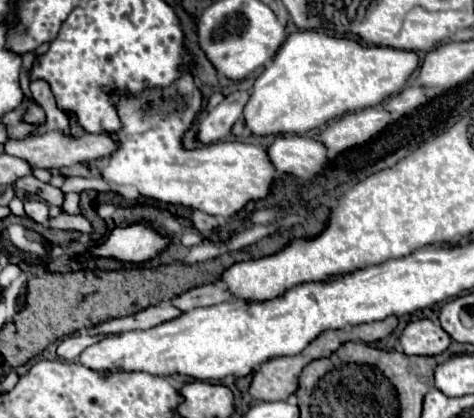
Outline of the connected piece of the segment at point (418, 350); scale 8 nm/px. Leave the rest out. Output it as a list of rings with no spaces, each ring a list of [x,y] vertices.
[[[420,319],[404,327],[400,343],[406,355],[440,355],[448,349],[450,337],[444,333],[444,329],[440,329],[440,325]]]

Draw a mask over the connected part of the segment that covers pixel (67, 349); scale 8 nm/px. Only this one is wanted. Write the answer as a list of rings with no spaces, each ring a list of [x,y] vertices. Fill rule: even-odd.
[[[78,333],[78,335],[72,335],[72,337],[66,337],[60,345],[58,345],[58,357],[60,359],[66,359],[66,361],[74,361],[86,347],[98,343],[100,339],[104,339],[108,335],[90,335],[90,333]]]

